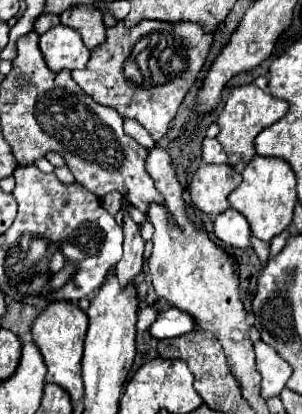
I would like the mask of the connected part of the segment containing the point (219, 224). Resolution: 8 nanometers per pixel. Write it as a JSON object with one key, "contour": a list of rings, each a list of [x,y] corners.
{"contour":[[[227,209],[215,217],[215,231],[213,233],[227,247],[237,247],[237,249],[249,247],[249,239],[251,239],[249,223],[235,209]]]}

